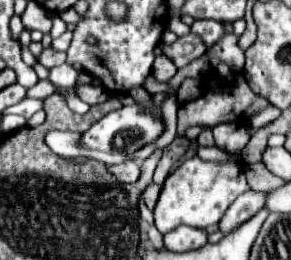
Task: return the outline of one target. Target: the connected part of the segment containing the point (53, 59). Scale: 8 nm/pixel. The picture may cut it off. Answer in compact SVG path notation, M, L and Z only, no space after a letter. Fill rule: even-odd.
M46 48L42 54L40 54L40 64L44 68L54 68L54 66L60 66L66 62L66 54L64 52L56 52L52 48Z

